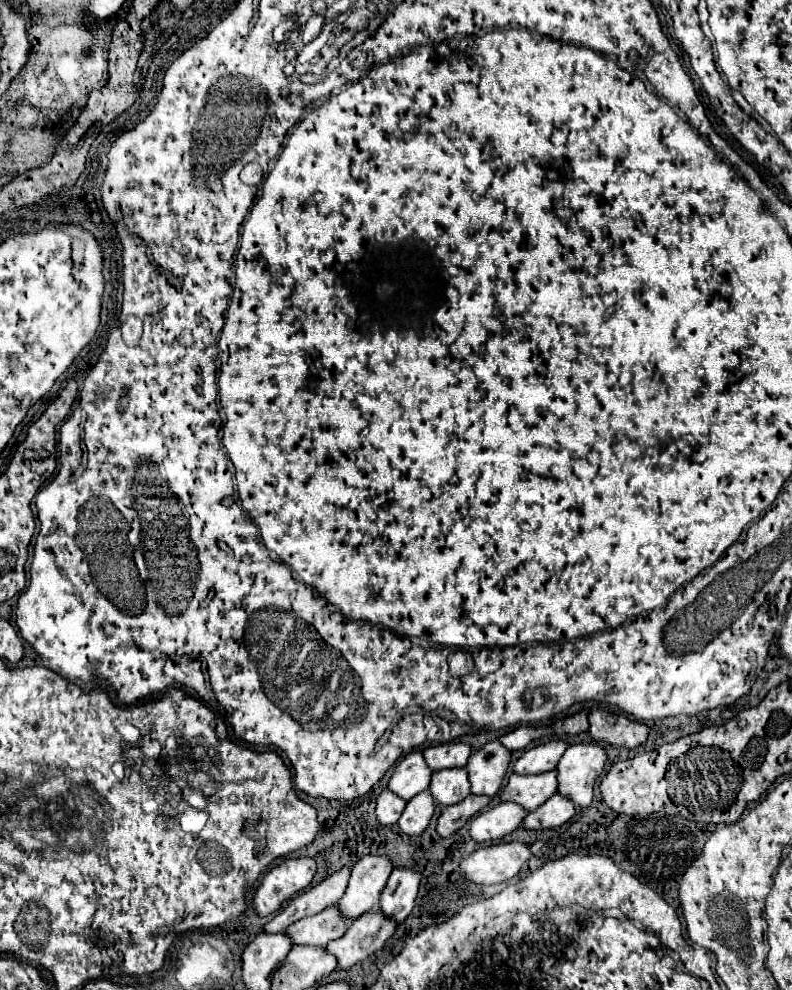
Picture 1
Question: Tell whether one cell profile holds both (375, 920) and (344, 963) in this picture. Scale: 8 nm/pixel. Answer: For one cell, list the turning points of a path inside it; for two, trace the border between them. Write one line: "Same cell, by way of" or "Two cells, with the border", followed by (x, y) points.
Same cell, by way of (356, 944)

